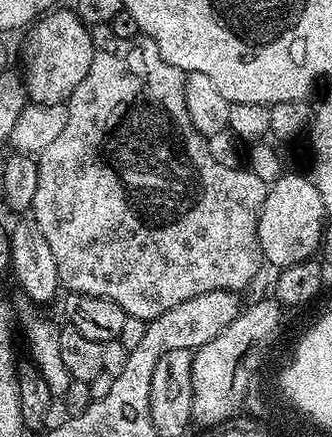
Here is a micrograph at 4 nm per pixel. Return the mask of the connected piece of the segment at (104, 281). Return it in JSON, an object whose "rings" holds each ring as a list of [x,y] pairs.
{"rings":[[[110,35],[104,37],[104,41],[100,40],[96,46],[93,63],[89,63],[85,79],[77,83],[75,92],[65,102],[64,126],[59,139],[43,149],[41,163],[37,167],[37,187],[33,190],[33,219],[37,227],[42,228],[41,235],[45,235],[45,240],[53,247],[53,259],[57,263],[60,286],[65,287],[67,293],[93,293],[101,299],[115,301],[117,307],[127,312],[128,317],[150,319],[165,315],[169,307],[177,307],[177,303],[193,299],[194,294],[205,295],[211,291],[225,291],[249,284],[251,277],[258,275],[259,265],[261,266],[257,227],[259,210],[265,207],[268,182],[259,181],[257,175],[250,171],[221,167],[217,159],[211,157],[206,140],[196,133],[187,119],[185,76],[161,59],[151,38],[142,35],[133,39]]]}

